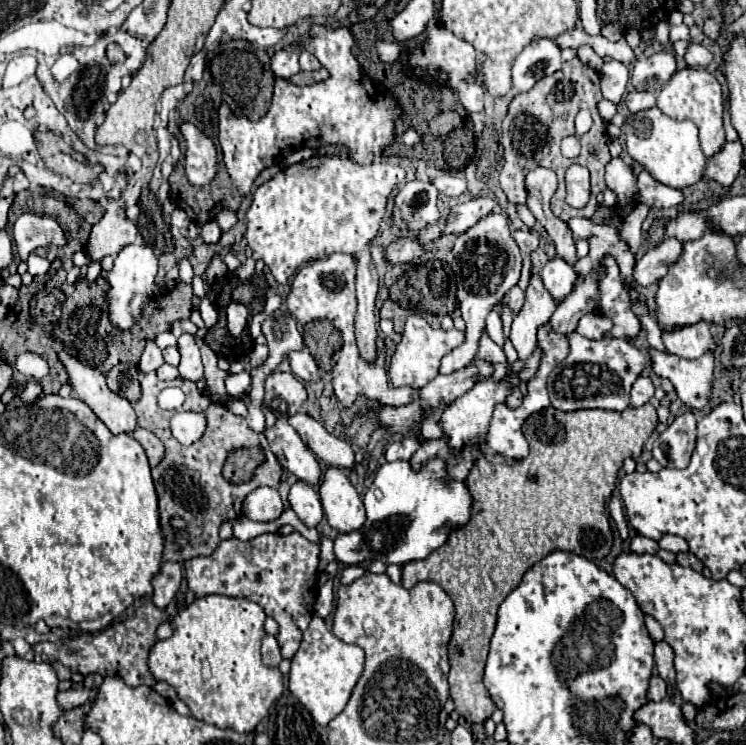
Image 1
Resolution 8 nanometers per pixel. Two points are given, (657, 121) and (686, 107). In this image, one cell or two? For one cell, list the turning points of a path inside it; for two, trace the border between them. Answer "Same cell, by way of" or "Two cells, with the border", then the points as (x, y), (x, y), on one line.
Two cells, with the border (657, 106), (662, 113), (673, 117), (675, 120), (694, 121), (699, 129), (699, 142), (702, 151), (707, 158)

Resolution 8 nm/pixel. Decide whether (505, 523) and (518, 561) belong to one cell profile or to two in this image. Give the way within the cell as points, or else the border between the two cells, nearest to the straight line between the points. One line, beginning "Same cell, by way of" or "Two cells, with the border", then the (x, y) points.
Same cell, by way of (511, 551)

